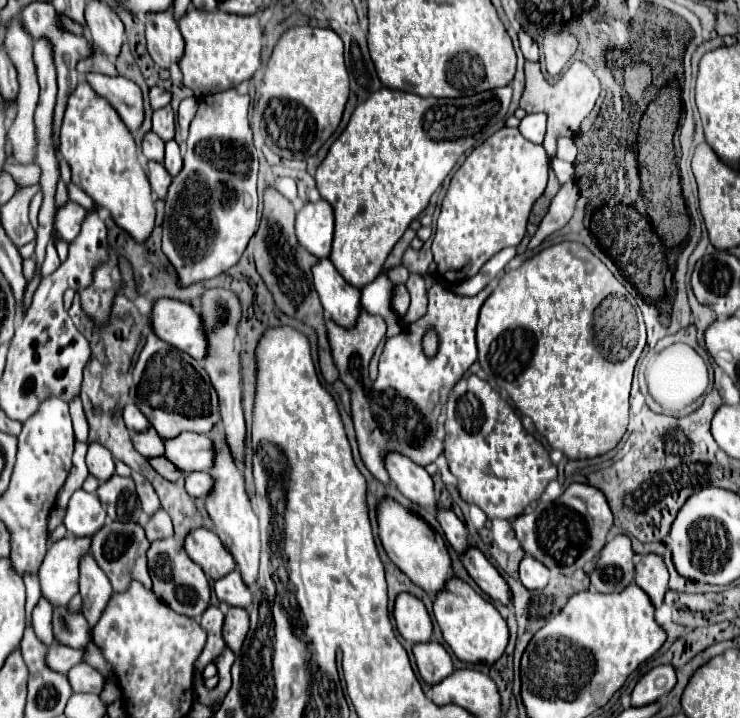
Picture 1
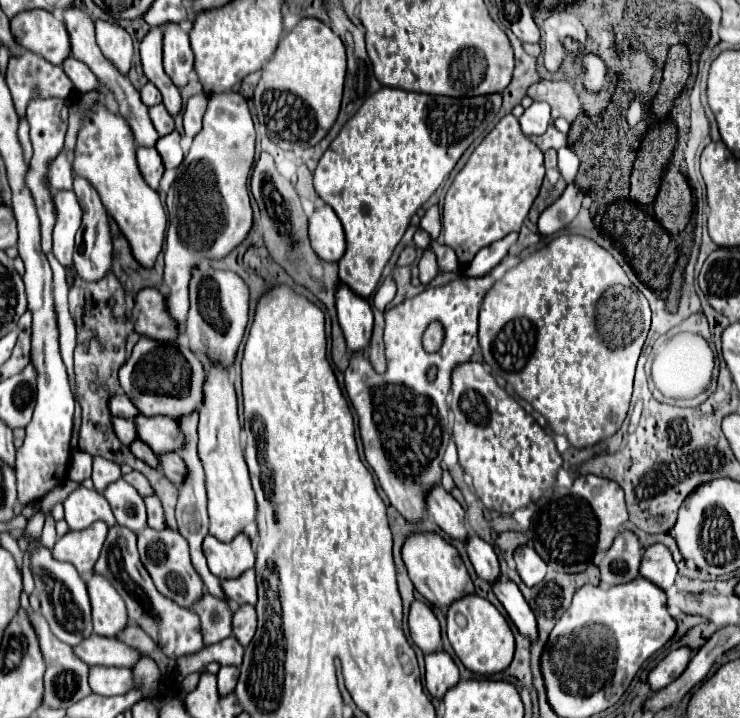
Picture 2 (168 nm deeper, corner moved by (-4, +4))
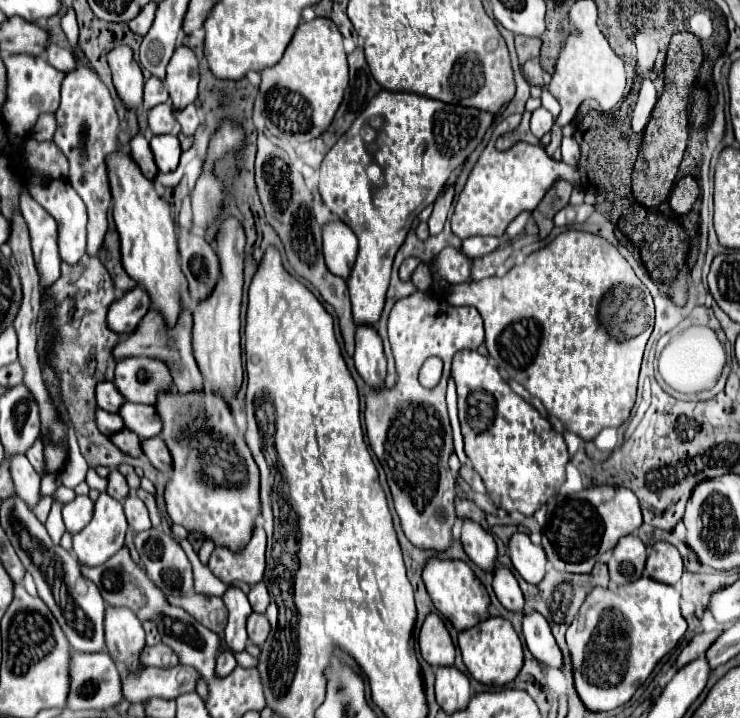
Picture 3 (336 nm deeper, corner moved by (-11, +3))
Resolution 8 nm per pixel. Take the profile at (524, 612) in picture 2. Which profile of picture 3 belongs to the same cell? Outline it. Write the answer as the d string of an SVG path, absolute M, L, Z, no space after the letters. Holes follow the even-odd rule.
M531 611L529 615L525 615L523 617L523 635L525 635L529 651L533 653L533 657L539 663L561 669L563 653L561 653L555 637L551 635L551 629L543 615L539 615L537 611Z

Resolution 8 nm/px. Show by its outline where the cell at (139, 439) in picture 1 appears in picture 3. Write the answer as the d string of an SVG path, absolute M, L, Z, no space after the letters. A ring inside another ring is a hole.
M97 409L97 411L95 411L95 419L97 419L99 429L101 429L105 435L109 435L109 433L115 433L115 431L121 431L121 429L123 429L121 417L119 417L117 413L109 413L109 411Z

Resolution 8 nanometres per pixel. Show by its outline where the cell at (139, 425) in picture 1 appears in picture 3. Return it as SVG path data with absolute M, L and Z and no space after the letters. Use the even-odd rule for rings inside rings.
M101 381L95 387L95 401L97 401L97 407L101 407L101 409L105 409L109 413L117 413L119 407L125 403L121 393L109 381Z

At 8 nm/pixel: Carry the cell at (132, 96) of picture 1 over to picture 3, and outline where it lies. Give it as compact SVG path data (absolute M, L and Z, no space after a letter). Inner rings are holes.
M47 43L45 53L47 53L47 61L59 71L71 71L75 67L75 59L69 49L61 49L55 43Z

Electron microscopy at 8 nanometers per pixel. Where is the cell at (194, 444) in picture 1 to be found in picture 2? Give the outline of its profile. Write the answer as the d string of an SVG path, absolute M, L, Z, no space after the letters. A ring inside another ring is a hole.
M144 416L136 418L136 430L140 440L144 440L158 456L160 452L180 452L180 428L176 428L176 420L168 416Z

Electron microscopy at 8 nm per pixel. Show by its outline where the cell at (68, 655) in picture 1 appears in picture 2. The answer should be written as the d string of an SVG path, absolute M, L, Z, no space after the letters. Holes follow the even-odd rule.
M92 634L88 640L80 642L72 648L80 660L84 660L88 666L132 666L138 662L140 652L134 648L114 640Z

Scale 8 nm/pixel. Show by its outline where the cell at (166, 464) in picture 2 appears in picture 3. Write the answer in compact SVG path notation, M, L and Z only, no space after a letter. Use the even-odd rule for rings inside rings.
M149 437L149 439L141 439L143 445L143 455L151 461L151 465L155 469L159 469L161 473L169 475L171 473L171 455L167 451L167 447L163 445L161 437Z

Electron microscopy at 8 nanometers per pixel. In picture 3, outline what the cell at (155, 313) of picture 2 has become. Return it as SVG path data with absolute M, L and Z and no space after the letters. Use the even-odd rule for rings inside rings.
M141 287L129 289L121 299L111 303L107 311L107 327L119 335L131 333L149 311L149 295Z

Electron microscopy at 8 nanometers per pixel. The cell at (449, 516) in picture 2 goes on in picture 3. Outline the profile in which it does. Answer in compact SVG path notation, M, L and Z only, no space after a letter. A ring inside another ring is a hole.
M465 521L461 531L461 543L469 559L487 573L497 569L497 543L489 531L473 521Z

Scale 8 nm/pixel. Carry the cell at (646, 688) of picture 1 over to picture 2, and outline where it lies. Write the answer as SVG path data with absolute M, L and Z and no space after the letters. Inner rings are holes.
M678 648L672 650L654 670L650 670L648 674L648 686L652 692L662 690L664 686L668 686L670 682L674 682L688 666L690 662L690 650L688 648Z

